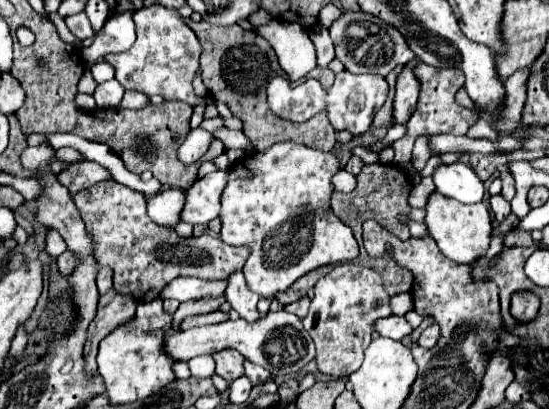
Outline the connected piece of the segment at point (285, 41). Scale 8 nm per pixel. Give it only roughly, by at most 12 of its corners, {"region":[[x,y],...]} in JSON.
{"region":[[298,23],[256,25],[292,81],[316,67],[316,49]]}

